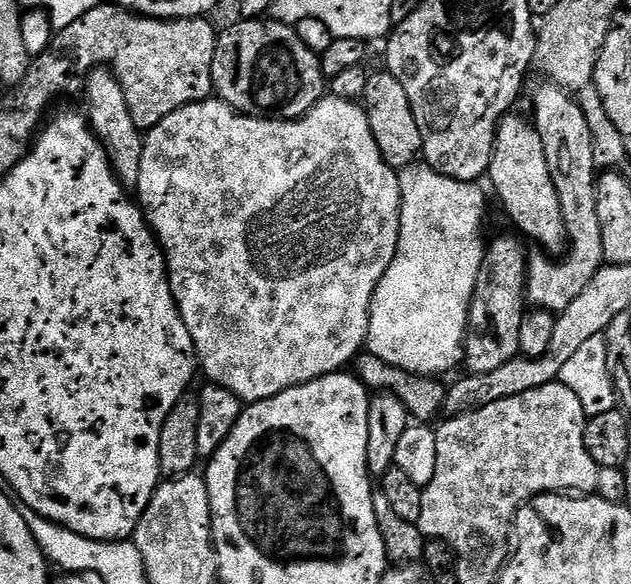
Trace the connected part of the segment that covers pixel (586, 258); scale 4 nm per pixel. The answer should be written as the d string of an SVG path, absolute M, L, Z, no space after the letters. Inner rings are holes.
M546 82L550 84L542 84L534 92L534 116L535 121L538 120L550 120L550 125L544 128L544 139L546 141L546 147L548 149L548 155L550 158L550 173L552 174L552 182L556 186L558 191L558 197L560 198L560 206L562 207L562 213L564 214L564 220L566 222L566 234L568 237L568 247L561 258L551 258L546 254L538 254L542 256L531 255L528 260L528 279L526 282L526 295L525 299L529 301L534 308L542 308L545 312L552 312L555 314L561 314L564 310L568 310L568 306L572 306L572 302L576 302L576 298L580 298L580 294L584 294L584 286L588 286L588 282L592 282L592 278L604 267L604 234L600 234L600 217L596 214L596 194L598 193L598 186L596 183L596 171L594 172L594 132L590 129L590 120L586 117L586 112L569 96L568 93L562 89L563 85L558 82Z

